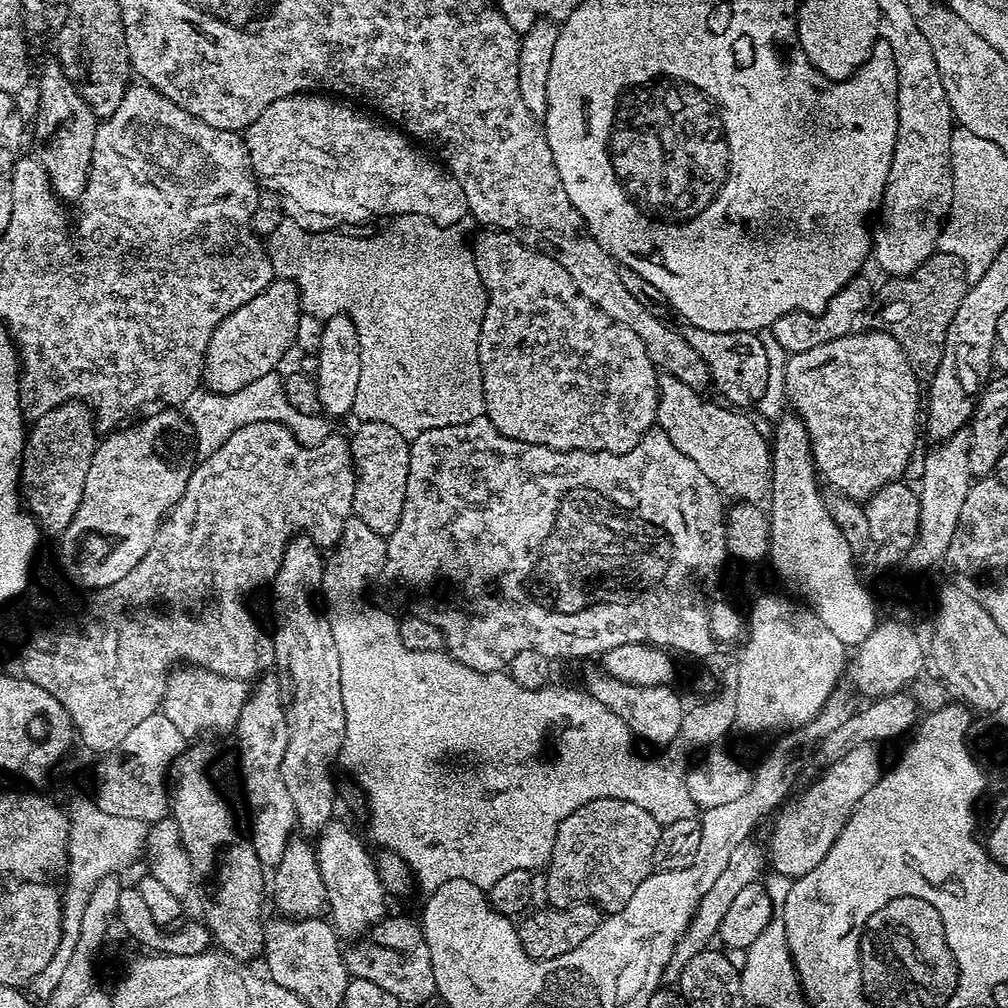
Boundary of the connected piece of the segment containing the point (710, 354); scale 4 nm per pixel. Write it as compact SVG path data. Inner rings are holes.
M689 327L686 332L690 346L698 350L706 362L711 383L725 396L729 405L748 410L768 392L768 348L754 332L715 332Z

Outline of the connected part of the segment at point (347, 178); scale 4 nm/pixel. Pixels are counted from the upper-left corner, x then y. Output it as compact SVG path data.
M328 94L287 96L268 106L246 129L248 152L259 183L267 191L269 188L280 196L289 196L306 215L320 220L321 229L350 223L350 209L356 214L364 214L368 220L374 216L408 217L433 220L441 226L456 226L469 211L466 194L452 173L431 155L428 157L419 152L424 150L405 133L371 115L363 116L351 106L351 103L341 102Z

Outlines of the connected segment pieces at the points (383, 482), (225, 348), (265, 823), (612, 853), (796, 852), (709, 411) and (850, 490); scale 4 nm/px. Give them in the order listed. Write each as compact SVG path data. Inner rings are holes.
M363 421L353 436L352 461L356 463L356 489L354 490L354 516L361 519L366 526L374 530L374 534L385 538L392 536L401 518L404 517L407 482L410 478L410 444L394 426L386 426L386 422Z
M283 278L275 279L263 294L226 317L216 328L206 353L204 380L207 387L218 394L234 396L239 390L249 389L267 379L267 375L275 370L288 350L293 349L297 343L297 330L294 325L300 321L301 315L302 304L295 283Z
M268 676L253 689L235 729L240 750L240 770L250 810L248 832L255 854L266 870L274 870L281 864L286 848L297 827L294 805L289 791L283 783L280 763L289 744L289 728L286 704L282 695L282 684Z
M602 798L586 802L586 806L578 806L574 814L560 823L554 838L552 858L546 868L548 881L544 884L547 905L566 909L576 904L591 903L608 914L622 911L638 886L642 886L645 878L654 871L655 846L660 840L661 829L661 824L634 802Z
M862 748L854 750L835 764L827 765L823 771L824 777L814 781L805 790L804 796L795 797L796 804L785 803L775 817L776 825L772 828L772 841L768 844L767 855L779 875L795 878L814 870L814 866L826 858L842 834L860 799L878 783L882 775L879 754L876 750Z
M664 374L659 382L660 401L656 411L659 431L664 432L725 497L733 496L733 501L745 504L760 504L772 487L772 454L769 441L764 441L755 422L743 411L728 406L719 408L703 400L697 389L678 382L678 378Z
M883 330L877 332L853 331L842 338L834 338L822 346L814 346L814 350L805 352L794 352L787 357L788 365L784 368L784 392L792 403L791 411L797 414L805 424L808 437L812 444L812 456L815 460L816 471L825 480L828 479L837 488L841 497L848 497L851 500L866 502L875 492L882 490L882 486L897 483L904 476L906 466L912 461L912 453L917 451L916 444L916 415L922 412L922 392L920 396L921 381L916 379L914 370L902 350L902 346L890 333Z

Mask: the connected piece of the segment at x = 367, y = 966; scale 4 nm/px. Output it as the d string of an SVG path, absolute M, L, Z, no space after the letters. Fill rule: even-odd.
M404 916L393 920L384 918L371 933L376 944L357 943L357 948L347 949L346 961L349 973L353 977L374 982L392 994L401 1005L424 1004L431 996L437 995L430 950L424 941L424 929L419 923L411 924Z

